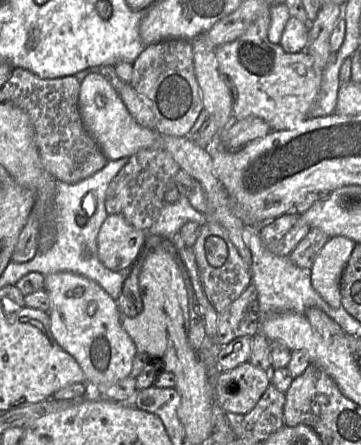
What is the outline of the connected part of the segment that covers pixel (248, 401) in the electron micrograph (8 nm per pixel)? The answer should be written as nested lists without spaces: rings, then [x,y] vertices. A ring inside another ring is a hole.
[[[247,361],[217,375],[213,396],[224,411],[246,415],[255,407],[270,383],[270,372]]]

